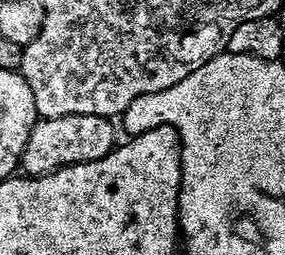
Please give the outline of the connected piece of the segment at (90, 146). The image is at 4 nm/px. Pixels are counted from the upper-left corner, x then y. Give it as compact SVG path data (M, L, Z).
M98 114L38 117L37 122L31 128L31 136L27 136L27 144L21 153L20 169L26 175L36 176L49 174L52 170L62 170L64 166L99 160L112 152L115 145L113 124L110 119Z

